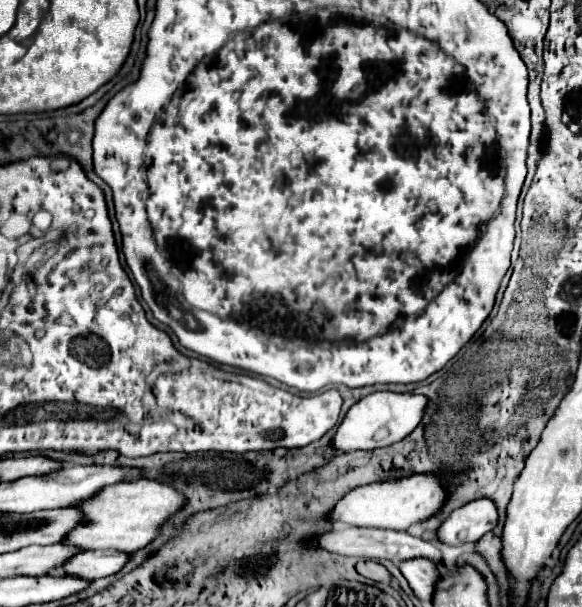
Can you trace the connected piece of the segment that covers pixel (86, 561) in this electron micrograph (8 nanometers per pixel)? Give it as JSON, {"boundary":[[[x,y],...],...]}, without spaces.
{"boundary":[[[102,549],[102,551],[80,551],[74,559],[66,559],[66,563],[58,569],[64,575],[78,575],[80,579],[100,579],[118,573],[130,553]]]}

